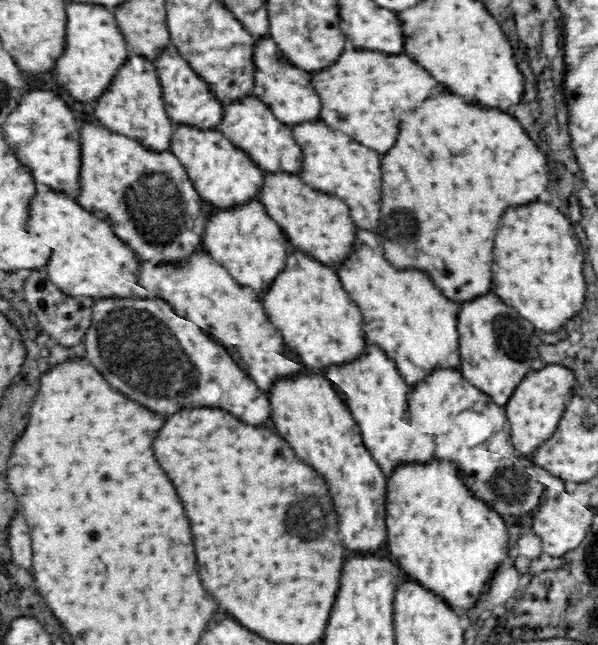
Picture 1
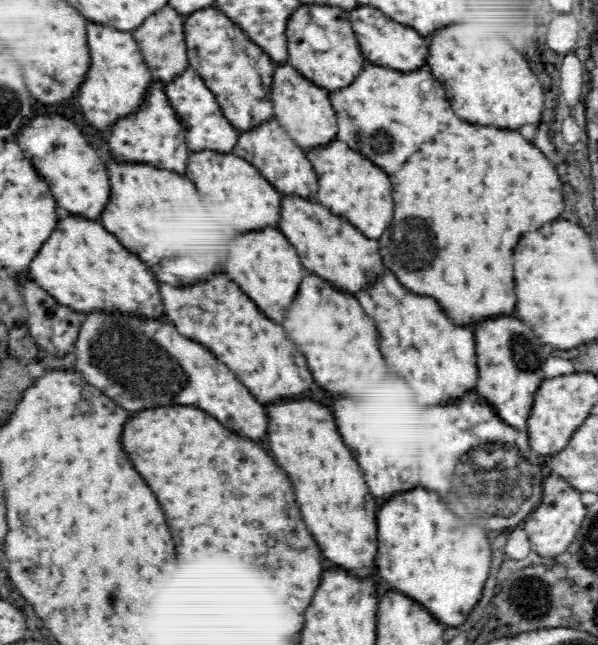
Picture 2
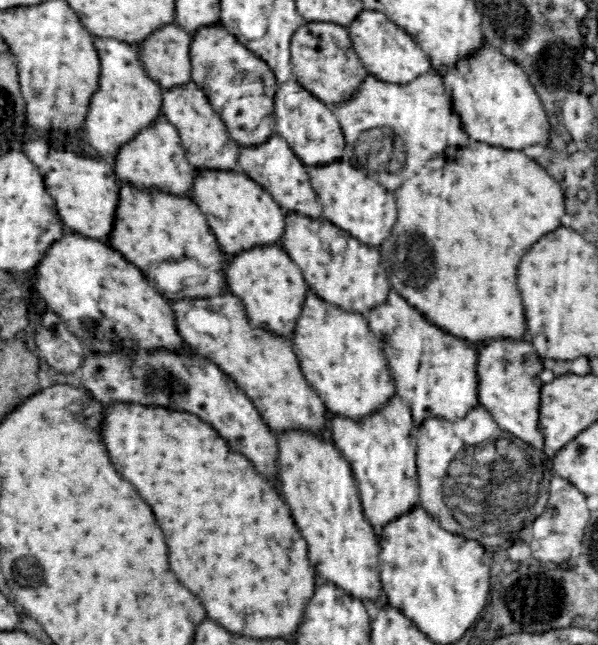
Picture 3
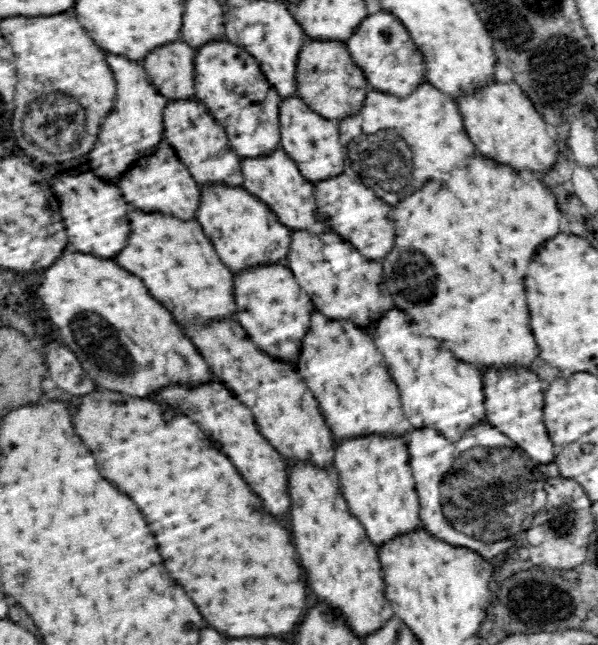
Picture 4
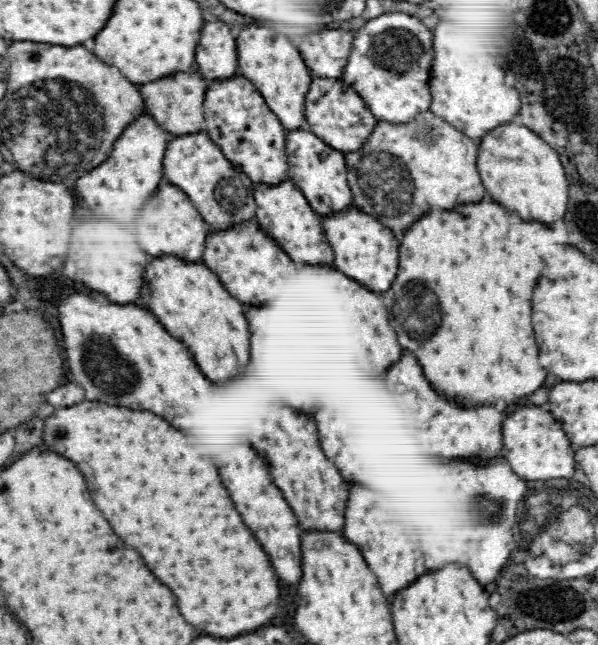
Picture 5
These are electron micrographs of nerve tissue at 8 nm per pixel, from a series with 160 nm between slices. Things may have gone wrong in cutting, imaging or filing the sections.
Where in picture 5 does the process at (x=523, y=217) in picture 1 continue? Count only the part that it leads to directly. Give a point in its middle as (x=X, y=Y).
(x=580, y=320)

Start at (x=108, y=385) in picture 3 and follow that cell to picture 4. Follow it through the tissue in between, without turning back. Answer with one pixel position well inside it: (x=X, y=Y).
(x=226, y=420)

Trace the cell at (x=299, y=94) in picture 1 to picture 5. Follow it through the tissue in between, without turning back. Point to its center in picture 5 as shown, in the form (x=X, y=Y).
(x=319, y=171)

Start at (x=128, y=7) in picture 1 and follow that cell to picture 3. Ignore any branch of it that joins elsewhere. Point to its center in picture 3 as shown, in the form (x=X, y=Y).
(x=167, y=56)

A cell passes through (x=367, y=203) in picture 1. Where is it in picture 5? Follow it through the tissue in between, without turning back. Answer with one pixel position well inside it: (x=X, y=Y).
(x=364, y=250)

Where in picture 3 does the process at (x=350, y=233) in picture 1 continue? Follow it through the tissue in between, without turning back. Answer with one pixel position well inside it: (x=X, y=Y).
(x=340, y=270)

